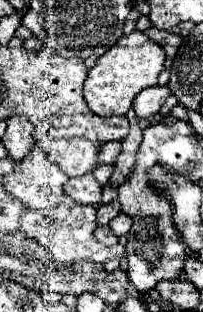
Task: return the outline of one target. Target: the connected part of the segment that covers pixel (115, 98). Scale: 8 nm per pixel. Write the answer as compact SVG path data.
M133 30L129 36L123 36L105 56L97 58L97 64L89 70L85 80L85 102L99 116L125 116L131 108L133 98L143 90L157 86L157 78L163 72L165 50L149 40L143 32Z

